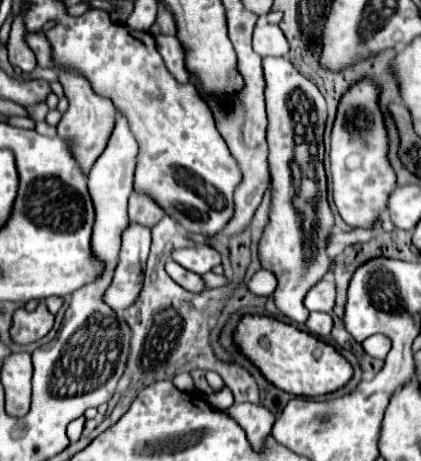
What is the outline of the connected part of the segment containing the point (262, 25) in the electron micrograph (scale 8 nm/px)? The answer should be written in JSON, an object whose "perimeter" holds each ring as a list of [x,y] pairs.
{"perimeter":[[[261,19],[255,25],[255,33],[253,33],[253,49],[261,55],[261,57],[285,57],[289,51],[289,43],[287,37],[283,35],[283,31],[279,29],[279,25],[271,25],[265,19]]]}

